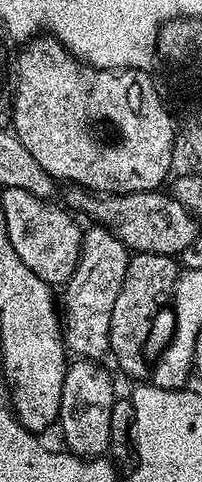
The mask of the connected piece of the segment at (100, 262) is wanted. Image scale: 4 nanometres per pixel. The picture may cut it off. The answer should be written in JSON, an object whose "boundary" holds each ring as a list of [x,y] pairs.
{"boundary":[[[92,228],[84,230],[77,266],[63,286],[65,348],[77,359],[101,359],[109,353],[111,311],[115,311],[115,298],[119,296],[119,287],[123,287],[131,256],[131,250],[111,230]]]}

